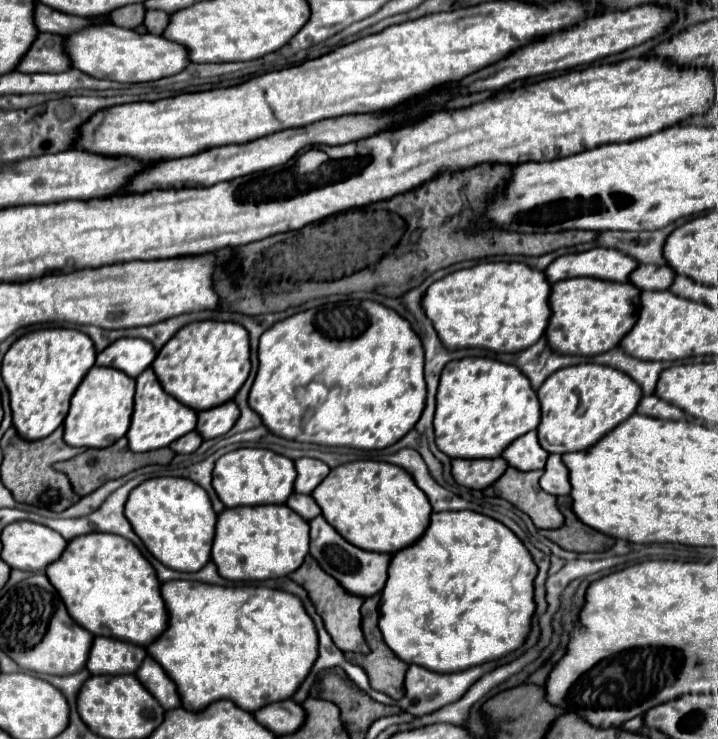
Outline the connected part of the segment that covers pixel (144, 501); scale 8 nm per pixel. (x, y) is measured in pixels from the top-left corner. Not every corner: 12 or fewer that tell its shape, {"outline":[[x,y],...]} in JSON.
{"outline":[[152,478],[124,508],[168,568],[210,560],[216,512],[188,478]]}

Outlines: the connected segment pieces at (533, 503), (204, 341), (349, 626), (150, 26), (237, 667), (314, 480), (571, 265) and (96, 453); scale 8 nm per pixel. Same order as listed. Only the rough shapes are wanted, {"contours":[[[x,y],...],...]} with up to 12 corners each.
{"contours":[[[508,468],[494,484],[538,528],[560,528],[556,498],[540,490],[544,470]],[[186,324],[158,352],[162,388],[196,412],[250,374],[248,332]],[[312,556],[292,578],[308,592],[342,652],[368,654],[362,596]],[[146,10],[144,26],[152,34],[162,34],[170,22],[164,10]],[[162,584],[182,706],[288,700],[316,626],[266,586]],[[298,458],[294,492],[312,494],[330,468],[316,458]],[[620,250],[564,254],[546,270],[548,282],[576,276],[626,282],[636,260]],[[128,440],[90,448],[56,470],[78,496],[146,464],[168,464],[170,448],[134,454]]]}

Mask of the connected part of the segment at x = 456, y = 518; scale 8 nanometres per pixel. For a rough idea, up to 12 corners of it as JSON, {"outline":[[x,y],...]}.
{"outline":[[438,512],[392,556],[380,630],[406,664],[516,652],[538,566],[502,522]]}

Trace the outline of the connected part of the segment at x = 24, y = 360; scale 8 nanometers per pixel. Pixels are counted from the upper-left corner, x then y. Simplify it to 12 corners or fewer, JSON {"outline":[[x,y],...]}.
{"outline":[[72,328],[20,336],[2,360],[14,428],[50,436],[96,362]]}

